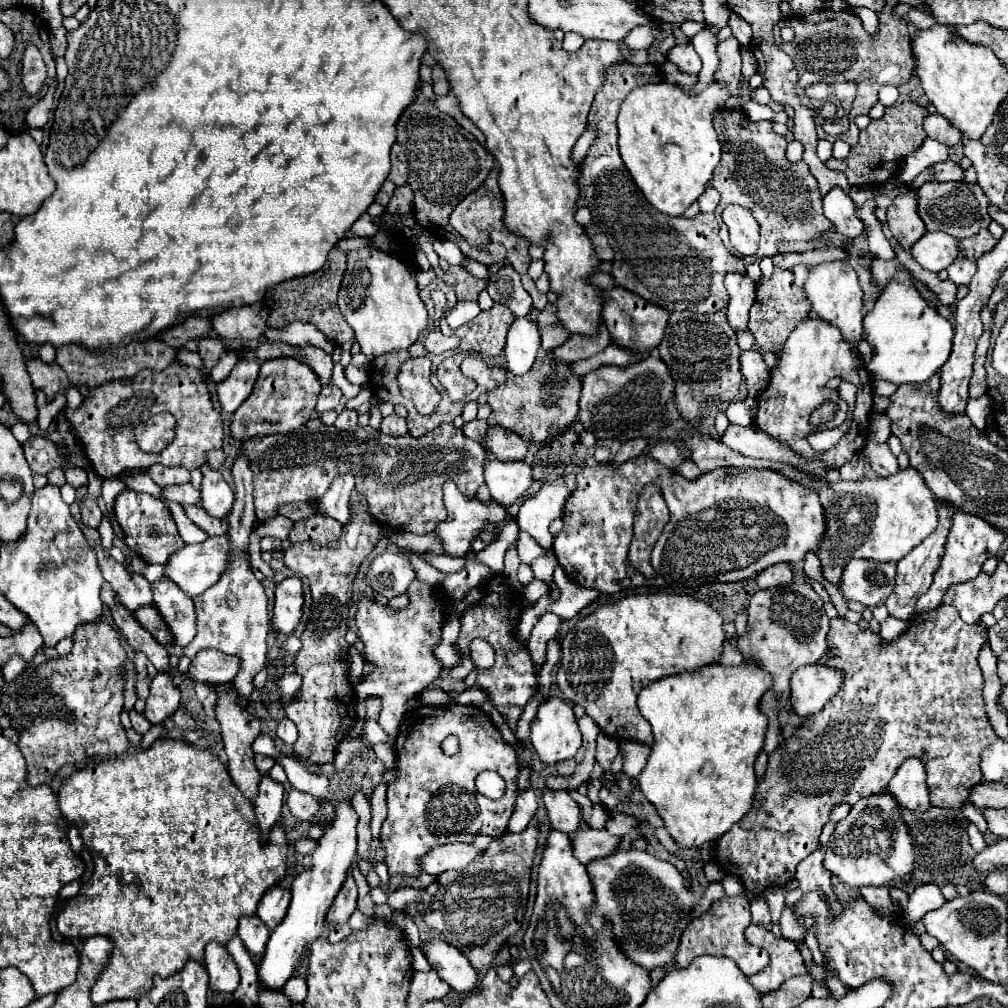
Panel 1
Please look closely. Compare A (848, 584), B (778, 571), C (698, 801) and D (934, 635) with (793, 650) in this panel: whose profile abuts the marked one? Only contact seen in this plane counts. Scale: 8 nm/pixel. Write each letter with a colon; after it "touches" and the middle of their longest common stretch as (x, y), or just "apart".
A: apart
B: touches (776, 586)
C: touches (761, 701)
D: touches (828, 630)

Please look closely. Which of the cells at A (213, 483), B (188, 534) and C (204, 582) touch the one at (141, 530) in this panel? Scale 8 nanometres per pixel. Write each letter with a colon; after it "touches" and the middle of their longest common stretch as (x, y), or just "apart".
A: apart
B: touches (176, 524)
C: touches (174, 552)

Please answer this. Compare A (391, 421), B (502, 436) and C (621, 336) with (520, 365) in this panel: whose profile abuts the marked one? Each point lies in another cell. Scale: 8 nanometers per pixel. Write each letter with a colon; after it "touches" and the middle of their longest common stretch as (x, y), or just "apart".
A: apart
B: apart
C: apart

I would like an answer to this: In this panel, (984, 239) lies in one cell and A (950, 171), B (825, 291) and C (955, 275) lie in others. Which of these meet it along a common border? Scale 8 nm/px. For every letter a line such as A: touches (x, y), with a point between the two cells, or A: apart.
A: apart
B: apart
C: touches (968, 257)

